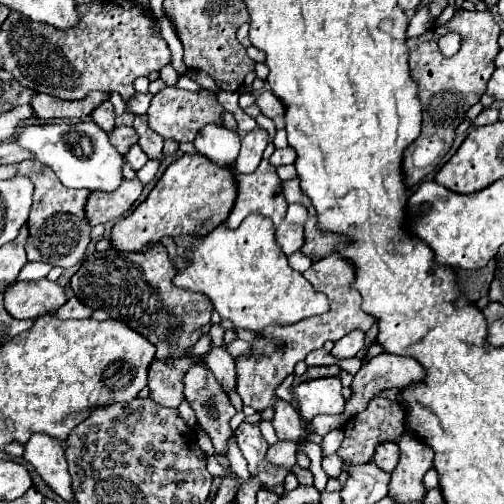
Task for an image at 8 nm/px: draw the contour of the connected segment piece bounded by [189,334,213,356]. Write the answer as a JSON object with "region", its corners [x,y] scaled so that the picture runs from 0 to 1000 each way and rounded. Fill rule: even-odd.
{"region":[[[411,663],[411,667],[401,667],[375,698],[387,706],[401,706],[419,694],[419,687],[423,687],[423,681],[417,675],[415,663]]]}

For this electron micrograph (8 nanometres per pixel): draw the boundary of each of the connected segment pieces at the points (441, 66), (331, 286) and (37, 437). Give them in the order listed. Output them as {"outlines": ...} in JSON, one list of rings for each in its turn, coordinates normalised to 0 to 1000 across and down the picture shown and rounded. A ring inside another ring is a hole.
{"outlines":[[[[911,20],[883,52],[851,56],[843,67],[815,75],[812,131],[815,151],[831,167],[831,194],[839,206],[839,262],[831,274],[804,298],[800,337],[808,369],[827,369],[847,345],[859,339],[869,317],[899,290],[903,258],[923,238],[927,218],[954,198],[966,179],[966,163],[982,139],[982,111],[990,107],[990,48],[974,24]],[[907,60],[915,67],[915,95],[903,111],[883,115],[871,103],[867,79]]],[[[661,500],[653,512],[641,512],[625,524],[617,524],[617,532],[605,540],[605,552],[621,563],[621,571],[629,579],[641,579],[653,591],[657,615],[645,627],[605,631],[605,635],[573,643],[573,647],[542,647],[542,698],[510,698],[514,702],[510,710],[494,710],[494,706],[466,710],[470,782],[478,786],[486,806],[514,810],[514,817],[542,806],[550,794],[550,782],[546,782],[550,766],[581,738],[581,730],[593,714],[605,714],[605,706],[613,698],[637,690],[649,675],[669,679],[696,655],[728,659],[744,643],[744,635],[736,627],[716,619],[716,583],[708,575],[700,575],[700,567],[696,567],[700,548],[704,548],[700,528],[688,516],[681,516],[669,500]]],[[[65,861],[50,885],[46,909],[69,929],[69,937],[113,984],[121,984],[129,996],[149,992],[125,881],[117,873],[97,869],[93,861]]]]}

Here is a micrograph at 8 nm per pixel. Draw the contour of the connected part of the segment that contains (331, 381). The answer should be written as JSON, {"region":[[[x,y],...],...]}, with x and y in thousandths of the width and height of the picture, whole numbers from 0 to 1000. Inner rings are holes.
{"region":[[[673,746],[609,754],[589,766],[577,766],[593,798],[593,825],[617,837],[621,825],[633,821],[677,821],[685,810],[677,770],[681,766]]]}

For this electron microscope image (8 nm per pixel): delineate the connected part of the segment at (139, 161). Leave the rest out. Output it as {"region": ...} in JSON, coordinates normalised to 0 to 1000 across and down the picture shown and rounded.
{"region":[[[268,286],[268,290],[252,302],[252,310],[248,310],[248,313],[252,313],[252,321],[260,325],[260,333],[264,333],[264,337],[276,337],[276,333],[292,321],[288,302],[276,294],[276,286]]]}

